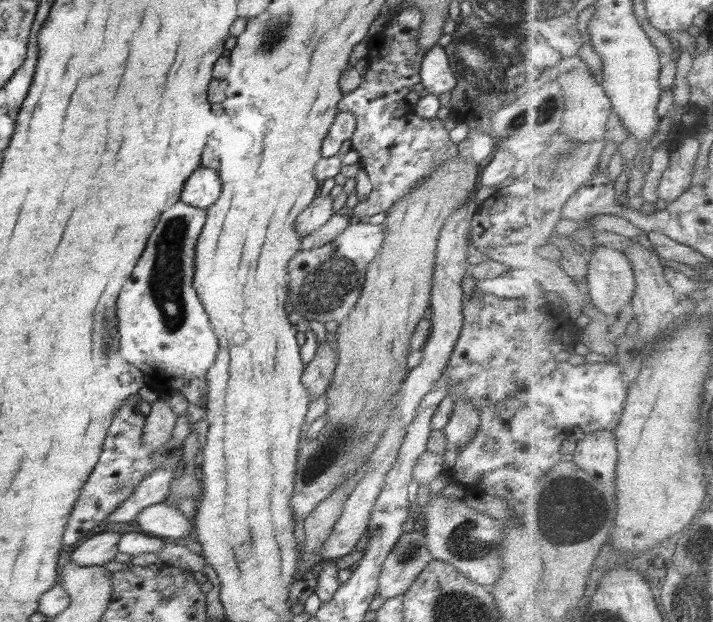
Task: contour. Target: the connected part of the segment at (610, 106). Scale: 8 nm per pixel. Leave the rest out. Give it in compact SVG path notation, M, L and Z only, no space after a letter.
M581 55L565 57L559 64L558 71L560 72L559 81L567 96L567 111L561 130L578 142L607 140L608 122L610 122L610 114L615 112L615 104L608 96L606 87L597 81L593 70Z

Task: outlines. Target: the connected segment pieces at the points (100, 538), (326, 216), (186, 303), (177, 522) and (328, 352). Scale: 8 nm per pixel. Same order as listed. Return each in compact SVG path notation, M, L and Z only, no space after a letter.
M103 531L91 536L74 549L69 560L79 565L104 565L118 554L118 543L122 535L114 531Z
M318 194L317 198L297 217L296 233L302 239L328 223L335 214L333 201L334 198L330 195L322 197Z
M176 202L162 214L154 234L148 240L144 254L134 268L130 282L122 288L118 296L118 346L125 361L139 368L146 377L149 389L161 392L180 392L189 403L199 406L201 398L207 400L206 375L214 364L219 344L208 313L193 287L194 255L196 241L206 223L204 210L192 207L185 202Z
M168 501L141 510L135 520L144 534L171 542L181 543L194 534L191 519Z
M318 343L314 359L306 364L301 383L309 392L309 399L316 400L328 390L336 368L336 346L333 343Z

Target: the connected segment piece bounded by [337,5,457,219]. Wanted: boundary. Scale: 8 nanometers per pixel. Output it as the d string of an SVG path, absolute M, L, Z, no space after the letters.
M413 5L385 22L383 29L371 38L372 48L366 56L369 67L360 86L343 95L338 103L339 112L349 112L356 117L356 128L349 138L351 150L358 152L359 164L372 183L368 198L354 206L353 219L386 213L439 164L457 153L444 122L416 116L413 105L405 99L421 79L419 70L423 56L418 42L421 22L422 14Z

